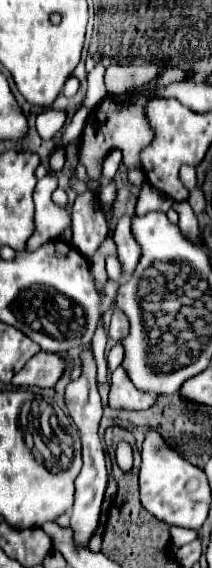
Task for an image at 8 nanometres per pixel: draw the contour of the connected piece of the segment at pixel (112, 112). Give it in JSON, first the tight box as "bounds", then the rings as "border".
{"bounds":[81,99,153,179],"border":[[[105,99],[103,103],[99,103],[99,107],[91,113],[83,135],[81,135],[81,163],[87,167],[87,173],[91,179],[99,179],[101,175],[101,163],[103,157],[111,151],[111,149],[121,149],[123,151],[123,163],[127,167],[135,167],[139,165],[139,151],[149,145],[149,141],[153,139],[153,131],[147,125],[147,119],[143,115],[143,105],[147,101],[145,99],[135,99],[131,105],[119,105],[111,99]]]}

